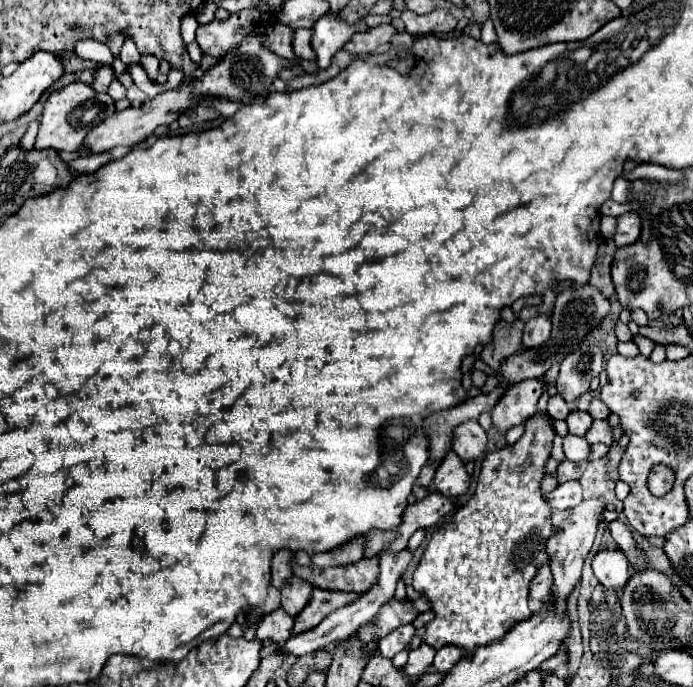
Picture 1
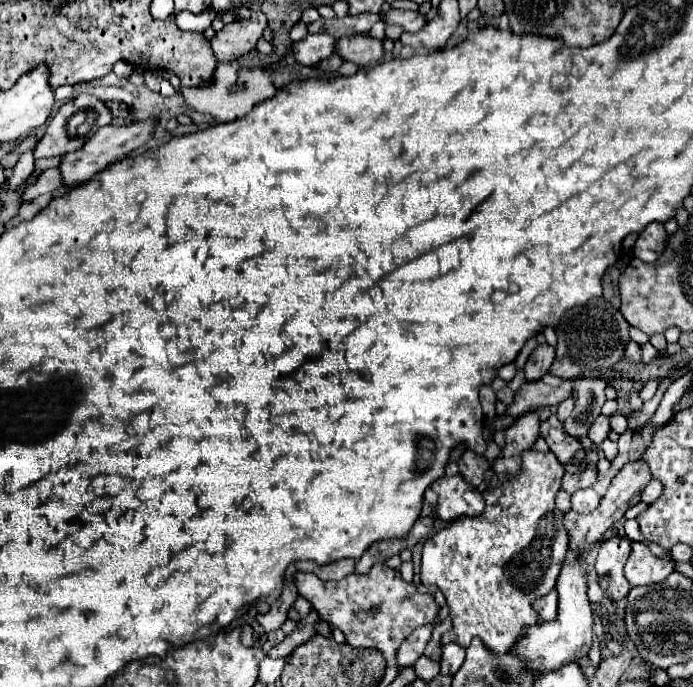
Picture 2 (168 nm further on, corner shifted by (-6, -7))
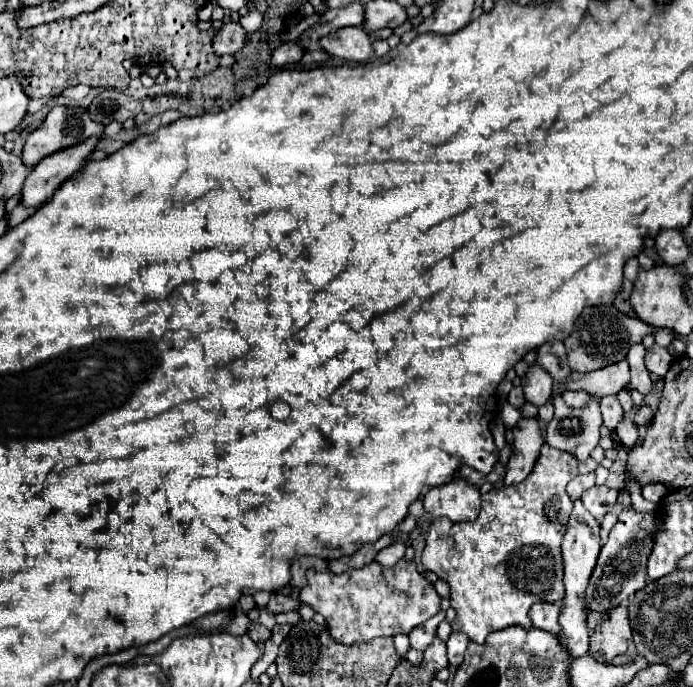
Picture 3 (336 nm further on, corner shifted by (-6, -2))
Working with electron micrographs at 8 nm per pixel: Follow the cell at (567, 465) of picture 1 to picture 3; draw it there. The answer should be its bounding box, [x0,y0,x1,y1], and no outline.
[567,473,595,501]

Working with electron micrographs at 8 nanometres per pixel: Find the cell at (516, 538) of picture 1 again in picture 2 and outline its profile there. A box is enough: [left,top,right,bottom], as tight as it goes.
[421,450,567,656]

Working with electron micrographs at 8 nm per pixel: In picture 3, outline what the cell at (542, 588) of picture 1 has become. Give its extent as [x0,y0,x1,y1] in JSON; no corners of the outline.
[529,603,561,635]

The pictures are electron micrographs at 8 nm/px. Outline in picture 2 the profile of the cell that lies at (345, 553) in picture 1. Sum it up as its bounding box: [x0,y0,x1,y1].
[297,560,357,580]

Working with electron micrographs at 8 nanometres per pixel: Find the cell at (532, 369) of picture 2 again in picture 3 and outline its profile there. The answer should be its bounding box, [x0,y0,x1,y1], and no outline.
[521,363,553,407]

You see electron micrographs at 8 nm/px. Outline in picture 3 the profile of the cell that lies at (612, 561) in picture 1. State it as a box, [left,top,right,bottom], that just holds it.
[585,505,659,613]

